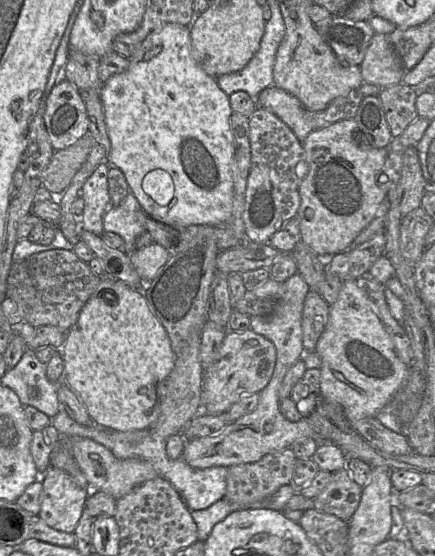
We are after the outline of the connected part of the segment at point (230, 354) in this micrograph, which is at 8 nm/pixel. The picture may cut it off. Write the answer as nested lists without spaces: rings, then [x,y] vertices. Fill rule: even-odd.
[[[228,331],[217,360],[210,365],[203,375],[201,406],[199,415],[220,415],[242,397],[260,393],[270,382],[276,365],[274,344],[254,331]]]

